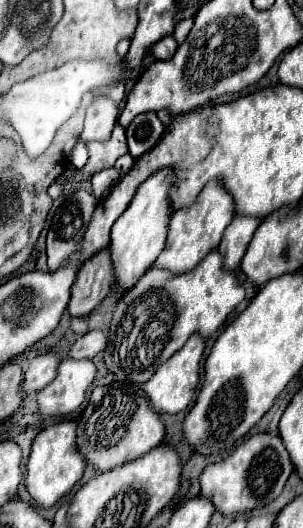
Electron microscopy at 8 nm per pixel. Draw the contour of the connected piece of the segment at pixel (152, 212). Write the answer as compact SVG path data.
M163 168L157 174L149 176L139 186L127 210L113 224L109 250L115 260L115 284L121 290L131 290L135 286L135 280L139 280L139 276L143 276L143 272L147 272L147 268L153 266L159 252L163 252L165 248L165 236L171 218L171 204L169 204L171 184L173 184L171 168Z

